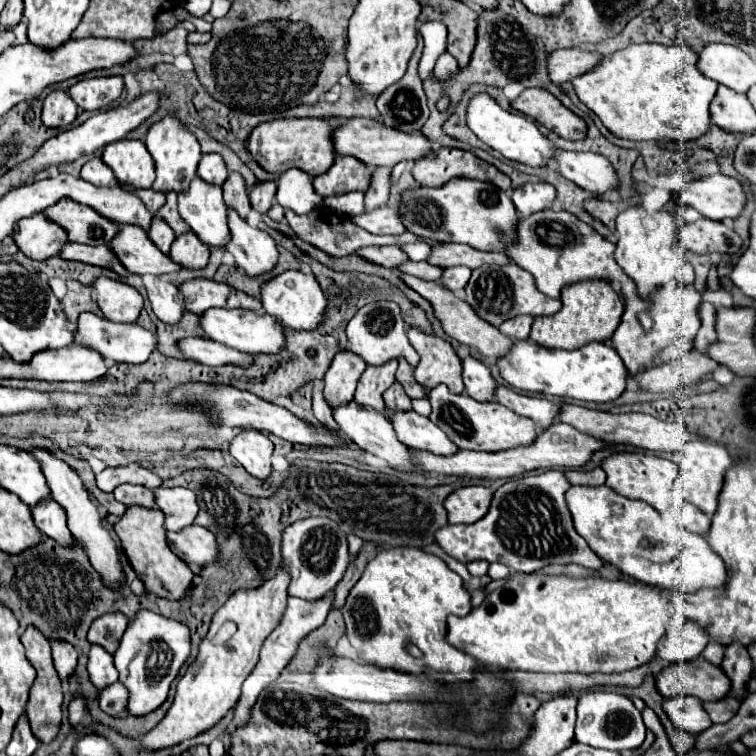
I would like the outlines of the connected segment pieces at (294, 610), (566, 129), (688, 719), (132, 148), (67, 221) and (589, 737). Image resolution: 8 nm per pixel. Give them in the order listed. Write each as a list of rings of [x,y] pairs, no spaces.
[[[328,594],[328,598],[324,602],[304,602],[302,598],[288,598],[288,606],[286,606],[286,612],[282,614],[282,620],[280,624],[272,630],[272,634],[264,640],[264,646],[260,650],[260,660],[256,664],[256,668],[252,670],[252,674],[248,676],[248,680],[244,682],[242,686],[242,696],[236,704],[236,710],[234,710],[234,720],[232,720],[232,726],[234,728],[242,728],[248,724],[250,720],[250,710],[252,706],[256,704],[256,698],[258,694],[268,686],[272,684],[280,674],[282,670],[288,666],[290,658],[296,654],[298,650],[298,644],[304,640],[304,636],[308,636],[312,630],[320,628],[328,616],[328,610],[332,608],[332,594]]]
[[[526,88],[510,102],[510,106],[566,140],[586,138],[586,122],[562,106],[548,90]]]
[[[679,696],[674,698],[666,698],[662,704],[664,712],[668,714],[668,718],[682,730],[686,732],[694,732],[700,734],[704,732],[708,726],[712,726],[706,710],[702,708],[702,702],[693,696]]]
[[[118,140],[108,144],[102,160],[124,190],[132,192],[152,186],[152,156],[140,140]]]
[[[60,202],[58,206],[44,210],[44,216],[66,230],[68,242],[100,246],[108,244],[118,232],[118,226],[104,222],[90,206],[80,206],[76,202]]]
[[[586,692],[578,698],[578,720],[574,730],[574,740],[606,750],[632,750],[642,746],[646,738],[646,726],[642,722],[642,714],[634,708],[634,704],[616,692]]]

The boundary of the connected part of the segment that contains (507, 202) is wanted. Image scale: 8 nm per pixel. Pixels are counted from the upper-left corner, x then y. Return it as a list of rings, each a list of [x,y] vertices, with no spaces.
[[[452,178],[438,188],[418,186],[402,192],[398,216],[404,228],[420,238],[432,242],[462,242],[484,252],[504,250],[502,236],[496,232],[496,228],[500,228],[506,236],[516,238],[514,230],[518,222],[516,208],[504,190],[492,186],[490,182],[470,178]]]

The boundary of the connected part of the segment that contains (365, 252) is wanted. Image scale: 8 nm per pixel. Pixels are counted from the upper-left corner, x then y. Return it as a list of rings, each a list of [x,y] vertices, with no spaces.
[[[368,246],[368,248],[360,248],[356,256],[384,268],[392,268],[408,260],[408,256],[404,256],[404,252],[400,252],[398,246]]]

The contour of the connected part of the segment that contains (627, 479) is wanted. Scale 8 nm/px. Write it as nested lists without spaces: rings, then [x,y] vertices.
[[[622,452],[622,454],[612,454],[602,462],[602,468],[606,472],[606,486],[616,490],[618,494],[632,498],[632,500],[642,500],[654,506],[658,512],[666,510],[672,502],[672,492],[674,492],[674,482],[678,478],[678,466],[666,458],[658,458],[654,454],[642,454],[642,452]]]

